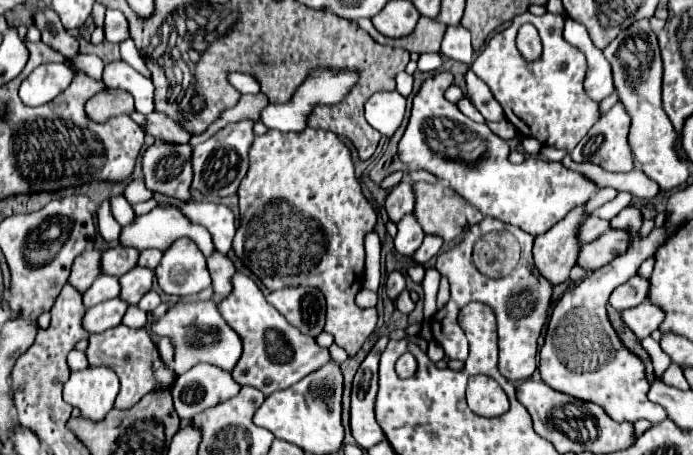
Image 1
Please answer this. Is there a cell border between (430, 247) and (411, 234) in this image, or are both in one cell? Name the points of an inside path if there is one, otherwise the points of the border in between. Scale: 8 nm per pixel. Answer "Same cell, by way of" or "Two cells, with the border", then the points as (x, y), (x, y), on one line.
Two cells, with the border (409, 259), (419, 249), (419, 246), (421, 246), (421, 244), (423, 243), (423, 240), (425, 239), (426, 235)

